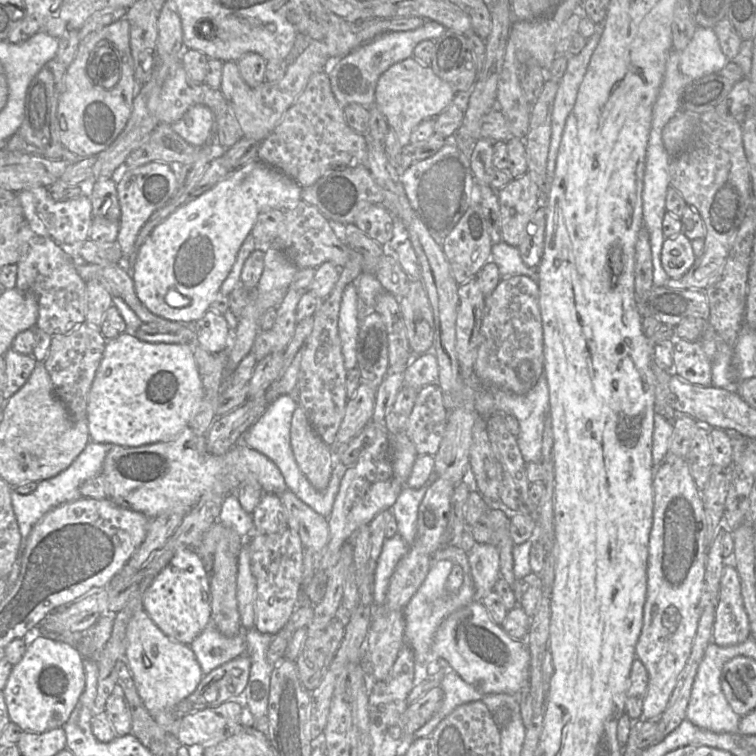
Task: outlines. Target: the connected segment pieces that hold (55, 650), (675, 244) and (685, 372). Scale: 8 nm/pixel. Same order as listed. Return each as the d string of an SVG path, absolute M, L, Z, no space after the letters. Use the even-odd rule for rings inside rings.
M33 635L24 657L18 664L14 665L6 686L2 691L10 722L17 724L22 731L35 733L63 727L85 688L83 659L76 648L65 642L51 640L43 635Z
M680 233L674 237L665 238L661 251L661 263L669 278L679 278L694 264L691 240Z
M674 339L672 372L692 385L712 384L712 360L705 354L700 341Z

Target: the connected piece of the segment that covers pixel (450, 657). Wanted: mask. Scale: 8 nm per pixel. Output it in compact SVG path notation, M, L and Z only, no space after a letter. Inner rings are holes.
M472 601L446 616L437 628L433 656L444 658L451 669L483 694L518 695L529 681L530 653L524 641L511 638L490 617L482 601Z

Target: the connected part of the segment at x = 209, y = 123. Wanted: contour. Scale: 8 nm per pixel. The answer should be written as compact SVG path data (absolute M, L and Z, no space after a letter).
M202 104L190 107L181 119L170 126L183 140L196 147L203 146L214 137L214 115L209 107Z

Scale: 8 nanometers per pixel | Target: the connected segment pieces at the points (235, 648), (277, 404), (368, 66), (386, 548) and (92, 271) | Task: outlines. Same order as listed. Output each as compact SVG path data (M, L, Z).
M211 622L189 646L204 675L247 651L243 632L234 637L227 637Z
M280 395L267 406L264 413L245 432L242 437L242 442L248 447L264 454L271 461L273 461L283 475L286 489L292 491L300 500L302 500L315 512L327 518L331 514L334 500L339 490L341 478L347 467L342 463L338 463L335 459L334 451L333 469L327 488L319 491L311 485L306 476L299 469L290 444L291 419L297 405L298 403L295 400L295 395Z
M425 20L422 26L414 30L384 33L361 45L345 57L331 62L326 71L330 79L331 90L338 104L343 109L349 104L372 106L375 102L375 90L380 76L393 64L412 57L418 43L424 40L435 41L446 30L436 21Z
M398 532L393 537L385 539L374 574L374 606L382 604L385 601L394 569L400 559L409 551L409 548L410 546Z
M72 255L76 271L84 282L100 282L112 296L120 297L143 323L157 325L161 333L177 333L184 325L151 313L135 293L131 275L120 264L87 264Z

